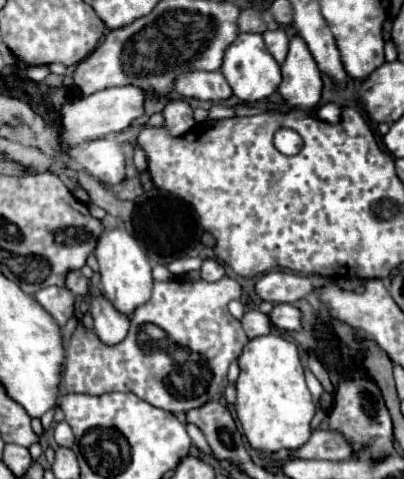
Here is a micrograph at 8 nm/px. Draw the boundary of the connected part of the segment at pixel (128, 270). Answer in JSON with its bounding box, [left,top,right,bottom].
[95,228,153,316]

